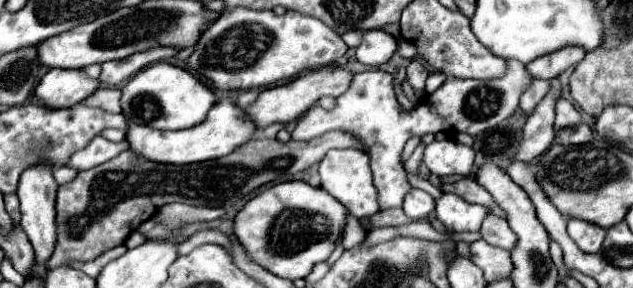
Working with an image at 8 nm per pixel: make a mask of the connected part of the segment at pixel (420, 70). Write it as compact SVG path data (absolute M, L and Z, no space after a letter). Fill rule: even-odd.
M412 60L406 68L406 80L408 84L414 88L414 90L424 90L424 82L428 78L428 70L424 68L422 62L418 60Z

